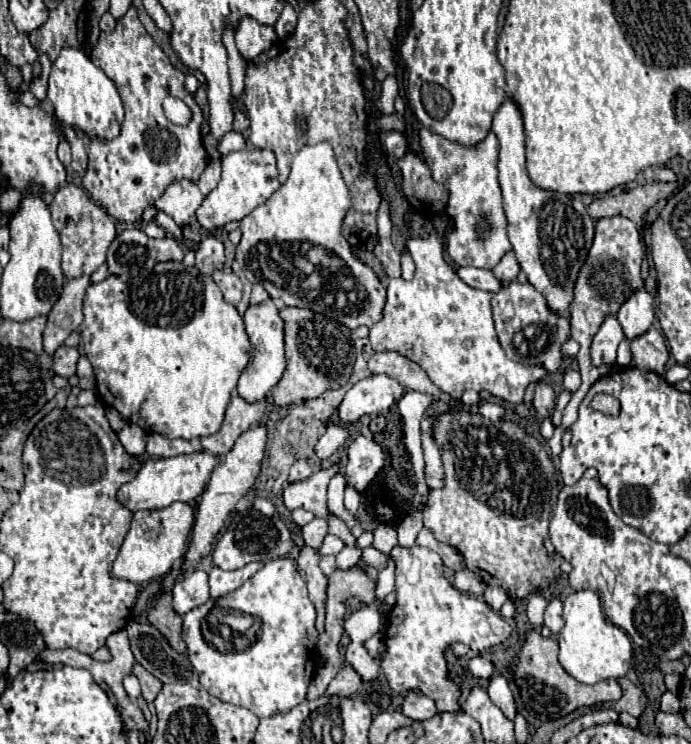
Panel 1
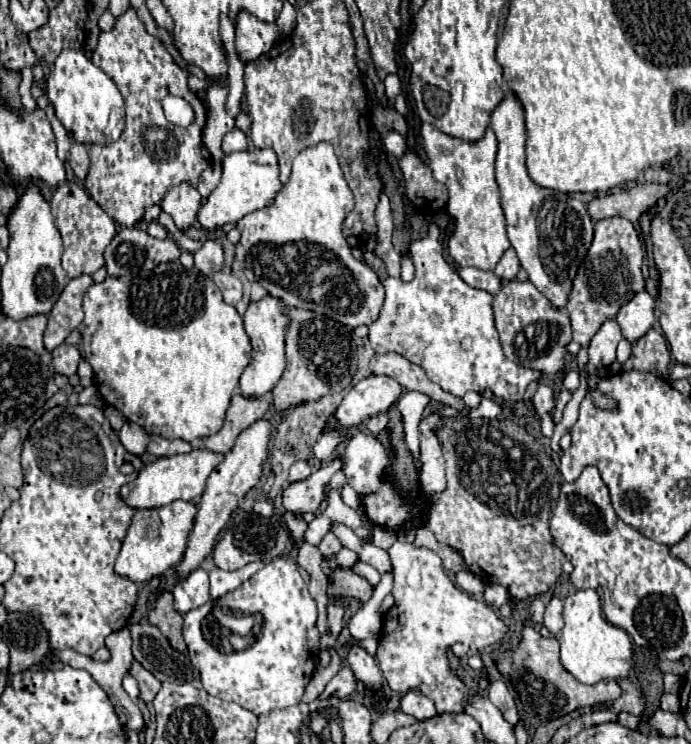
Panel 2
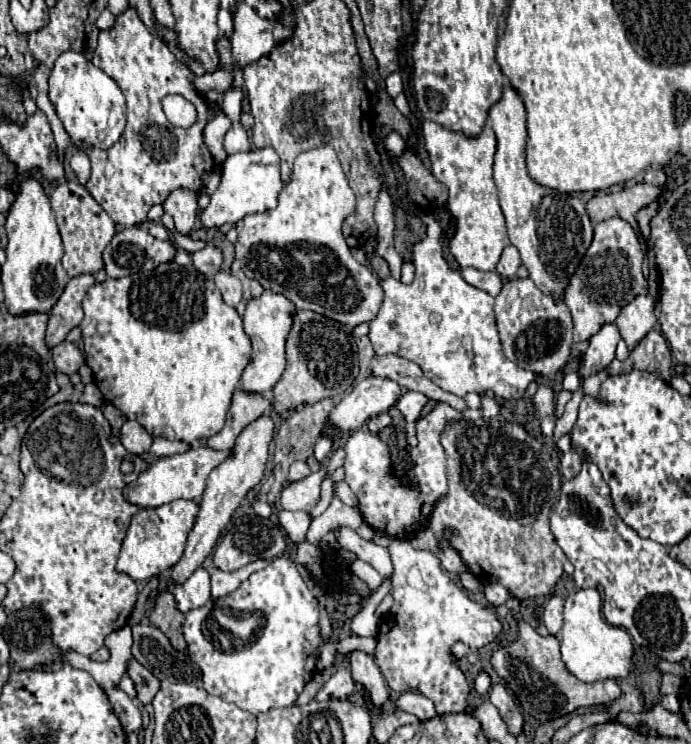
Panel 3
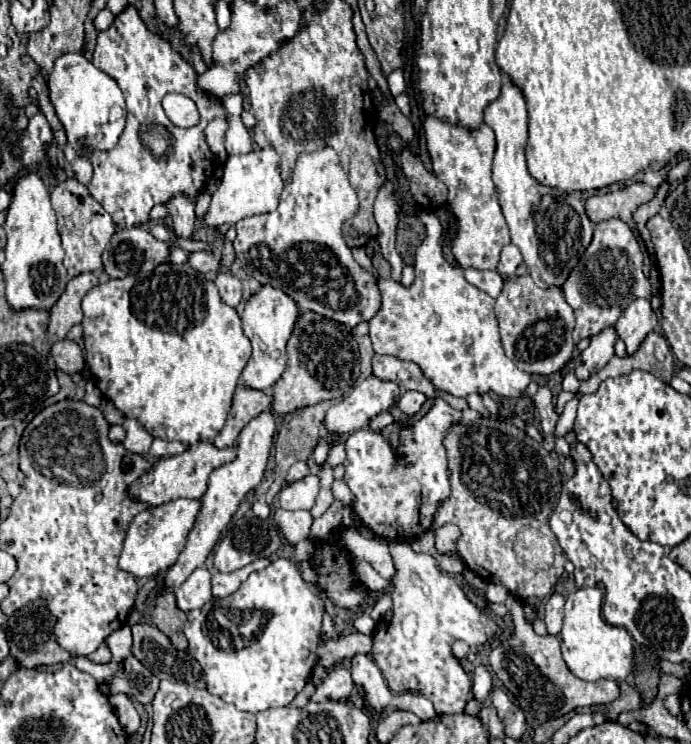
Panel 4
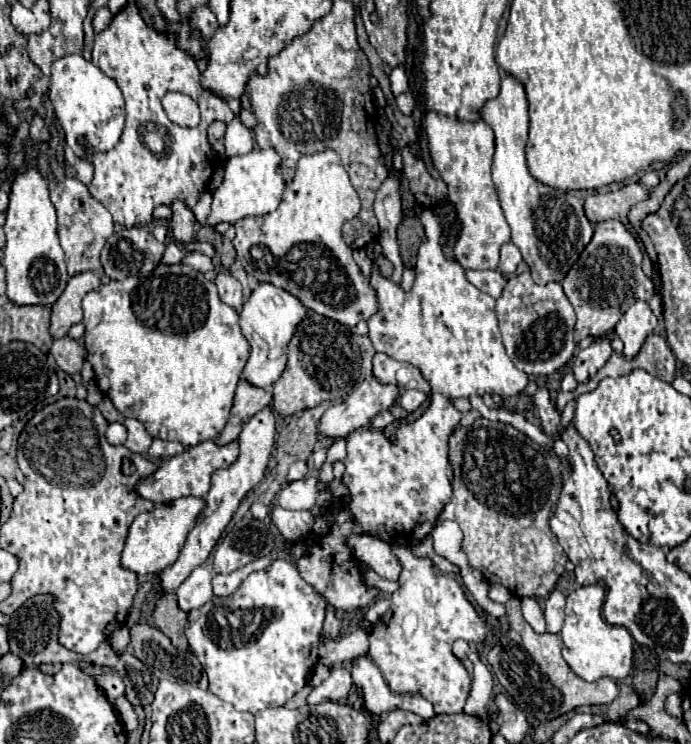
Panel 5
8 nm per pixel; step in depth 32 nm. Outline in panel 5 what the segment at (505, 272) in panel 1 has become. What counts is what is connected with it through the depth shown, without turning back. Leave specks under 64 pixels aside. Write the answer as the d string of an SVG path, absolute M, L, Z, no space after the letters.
M510 242L510 244L504 244L504 248L500 250L500 264L498 264L498 270L504 274L504 276L514 276L516 272L516 266L522 262L522 254L520 250Z

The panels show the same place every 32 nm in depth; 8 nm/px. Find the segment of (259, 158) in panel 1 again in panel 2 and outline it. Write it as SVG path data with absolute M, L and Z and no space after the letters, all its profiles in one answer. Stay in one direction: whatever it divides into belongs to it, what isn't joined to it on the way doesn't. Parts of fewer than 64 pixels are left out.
M252 148L252 152L250 150L232 152L222 160L222 180L200 206L198 222L204 228L222 228L228 222L238 222L246 214L264 208L264 204L270 204L280 186L282 184L278 180L278 160L272 150Z

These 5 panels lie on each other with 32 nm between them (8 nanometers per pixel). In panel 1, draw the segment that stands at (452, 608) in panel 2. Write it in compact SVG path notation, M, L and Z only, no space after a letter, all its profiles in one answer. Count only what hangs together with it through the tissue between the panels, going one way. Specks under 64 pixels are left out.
M396 546L392 558L396 560L398 600L390 610L384 636L388 652L380 660L386 680L390 688L400 694L420 690L436 702L438 712L456 712L460 710L456 702L460 688L448 680L444 650L450 644L460 642L479 653L506 642L512 636L512 626L486 602L456 590L444 578L444 564L434 550L422 546Z

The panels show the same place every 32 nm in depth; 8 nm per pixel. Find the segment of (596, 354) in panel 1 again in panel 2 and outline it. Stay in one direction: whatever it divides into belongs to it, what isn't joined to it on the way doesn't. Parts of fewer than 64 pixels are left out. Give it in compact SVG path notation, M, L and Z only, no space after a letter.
M606 320L592 338L592 344L588 350L588 354L590 354L588 370L594 372L596 368L610 366L616 360L616 346L620 340L622 340L622 332L620 332L618 322Z

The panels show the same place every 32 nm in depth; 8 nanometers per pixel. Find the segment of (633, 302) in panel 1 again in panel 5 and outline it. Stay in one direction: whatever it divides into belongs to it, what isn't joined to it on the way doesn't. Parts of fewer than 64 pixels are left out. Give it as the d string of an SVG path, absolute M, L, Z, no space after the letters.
M636 300L624 312L624 316L618 320L618 324L614 328L616 336L624 342L624 358L636 356L636 352L644 344L646 336L652 334L656 324L658 324L658 320L656 320L654 312L650 310L648 302L644 302L644 300Z

